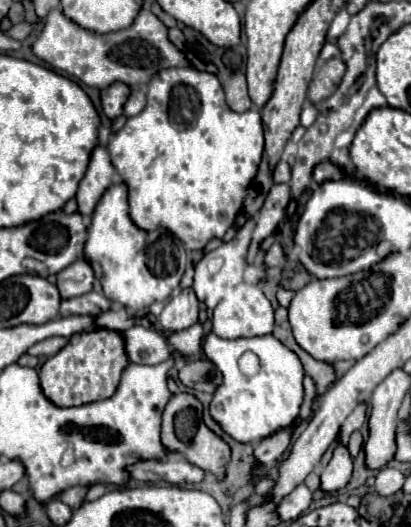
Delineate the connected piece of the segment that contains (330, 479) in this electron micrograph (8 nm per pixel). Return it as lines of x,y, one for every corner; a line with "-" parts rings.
336,446
332,460
328,462
328,466
324,468
320,480
322,480
322,490
326,492
334,492
340,490
348,484
352,476
352,456
348,452
346,446

